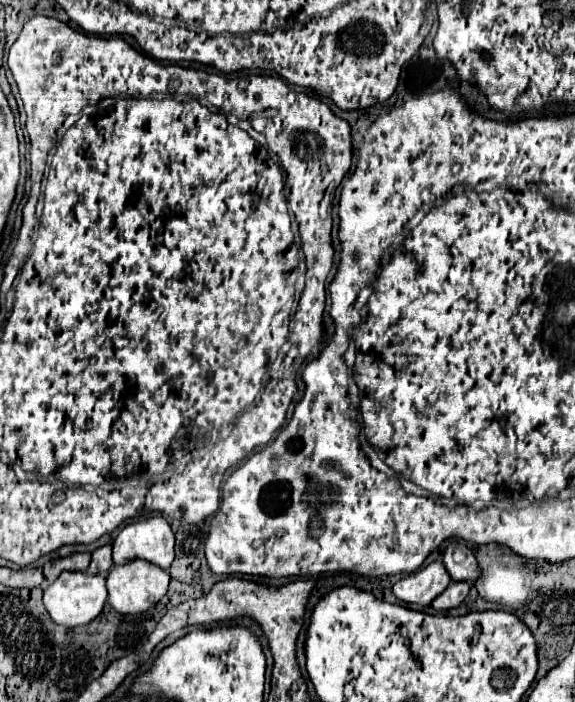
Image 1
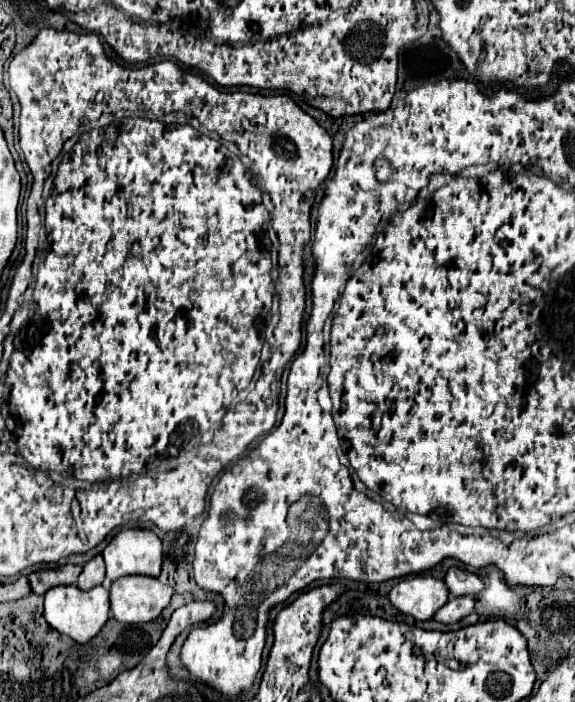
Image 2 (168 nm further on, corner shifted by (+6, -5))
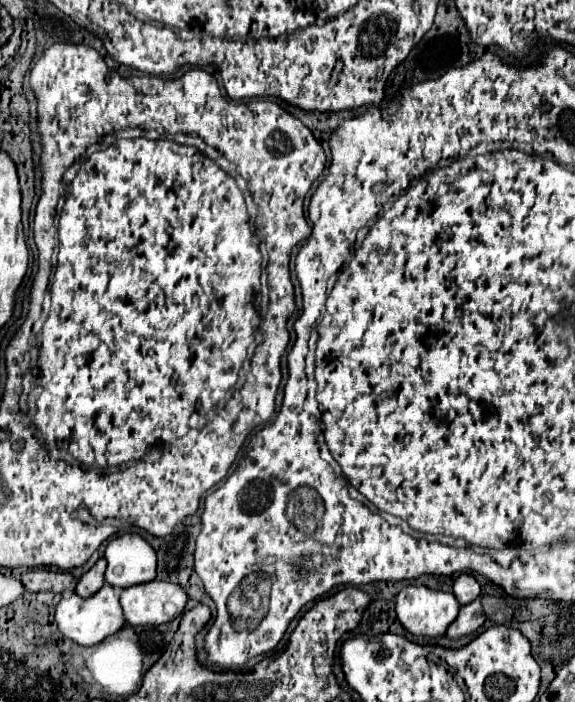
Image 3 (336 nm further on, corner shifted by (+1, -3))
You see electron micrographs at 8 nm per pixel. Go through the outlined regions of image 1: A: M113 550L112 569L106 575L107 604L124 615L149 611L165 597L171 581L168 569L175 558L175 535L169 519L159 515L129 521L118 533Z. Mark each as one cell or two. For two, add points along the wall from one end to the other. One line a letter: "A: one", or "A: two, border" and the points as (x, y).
A: two, border (114, 566), (134, 558), (142, 558), (166, 570)

